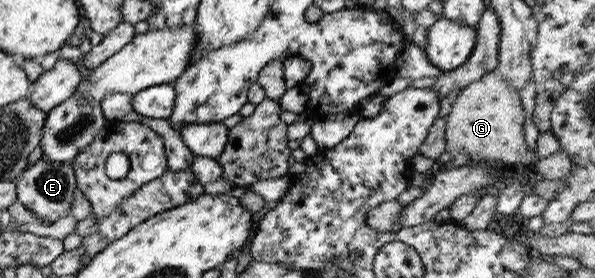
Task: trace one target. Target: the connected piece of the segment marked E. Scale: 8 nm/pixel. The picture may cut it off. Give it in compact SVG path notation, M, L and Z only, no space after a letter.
M38 159L26 165L16 179L16 201L34 212L43 224L53 224L68 214L76 188L75 175L69 162L45 162Z

